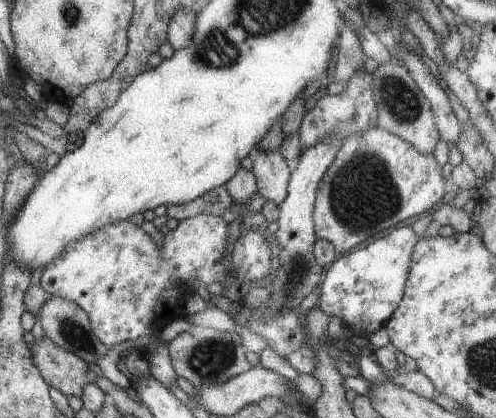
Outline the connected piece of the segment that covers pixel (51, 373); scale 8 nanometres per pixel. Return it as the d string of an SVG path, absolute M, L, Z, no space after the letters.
M46 336L33 339L31 358L46 385L65 396L80 397L83 385L94 383L96 379L85 361L54 345Z

